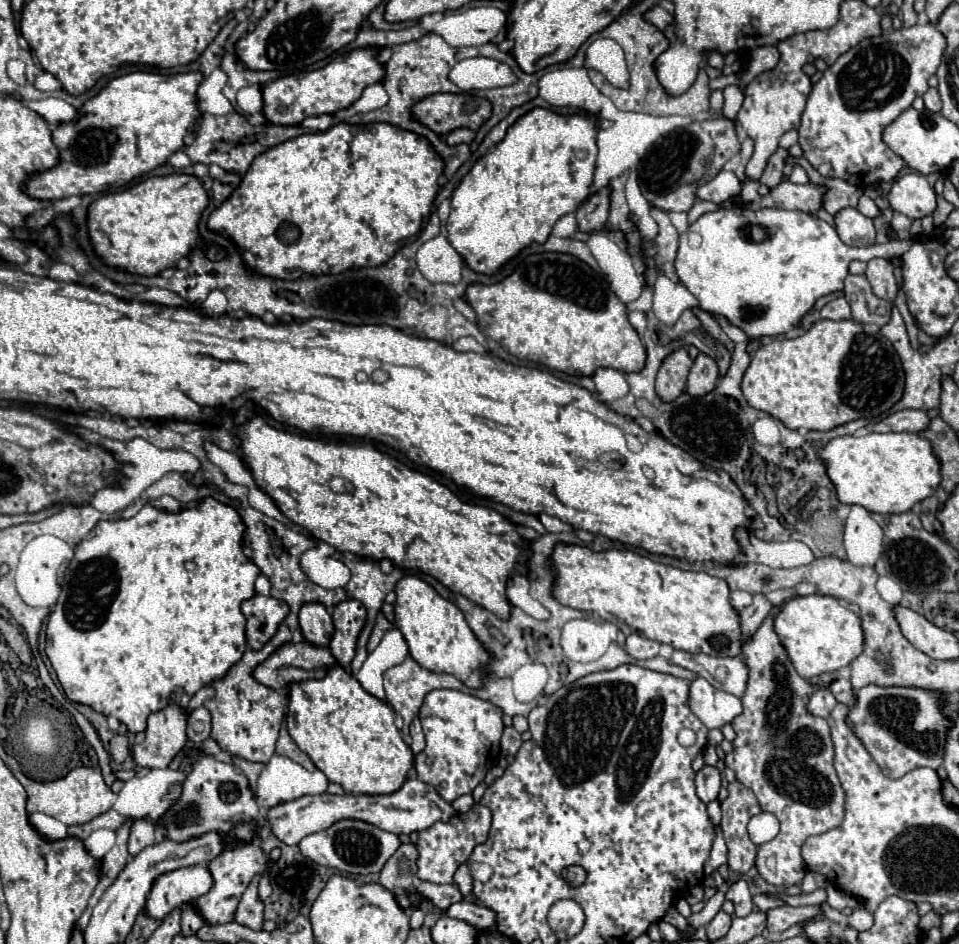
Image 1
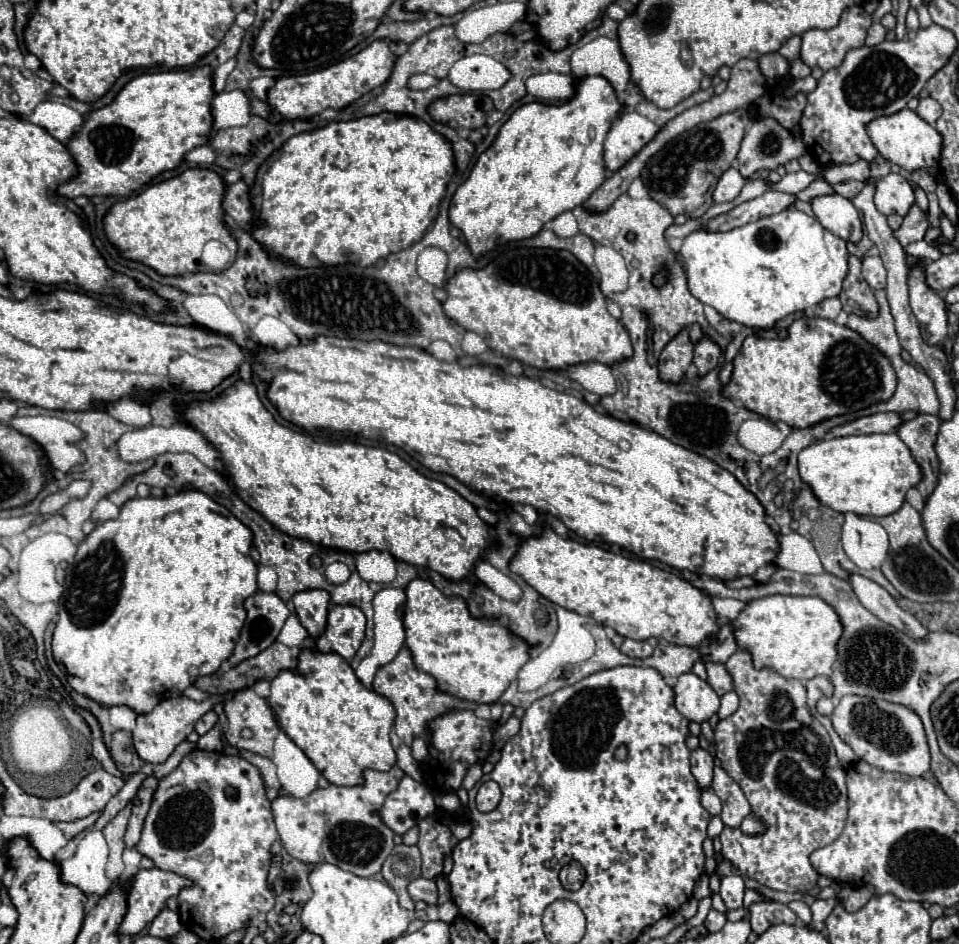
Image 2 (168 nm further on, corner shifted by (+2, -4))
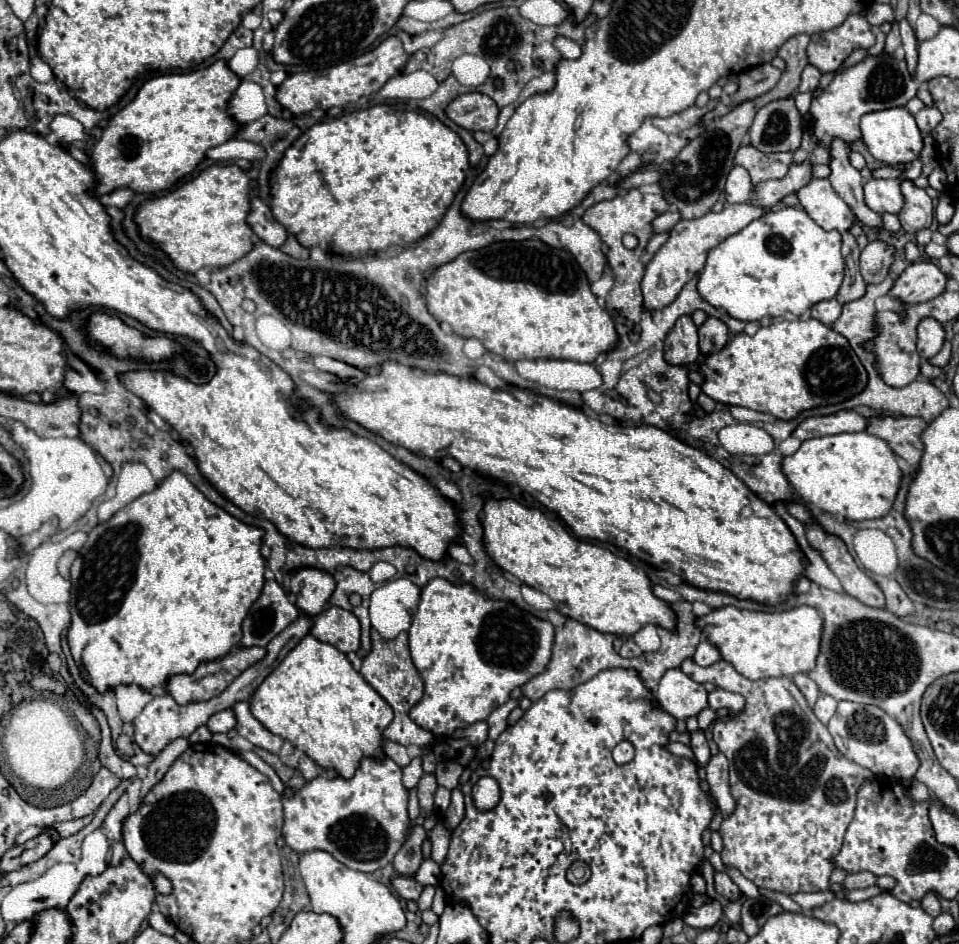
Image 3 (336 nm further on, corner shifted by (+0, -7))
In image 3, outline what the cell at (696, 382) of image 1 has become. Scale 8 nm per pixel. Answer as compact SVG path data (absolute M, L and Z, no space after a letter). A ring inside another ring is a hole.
M706 317L706 321L702 323L698 331L700 331L700 353L702 355L720 351L728 343L728 337L730 337L728 327L716 317Z

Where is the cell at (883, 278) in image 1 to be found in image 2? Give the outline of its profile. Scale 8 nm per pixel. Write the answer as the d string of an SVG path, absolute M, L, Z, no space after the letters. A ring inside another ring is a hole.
M878 256L862 260L862 276L870 284L872 290L884 290L886 288L886 268Z

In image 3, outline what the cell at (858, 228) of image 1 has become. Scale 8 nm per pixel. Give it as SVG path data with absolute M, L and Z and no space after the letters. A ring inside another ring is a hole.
M812 179L808 185L798 189L798 199L804 211L826 231L848 231L854 223L852 209L832 189L828 179Z

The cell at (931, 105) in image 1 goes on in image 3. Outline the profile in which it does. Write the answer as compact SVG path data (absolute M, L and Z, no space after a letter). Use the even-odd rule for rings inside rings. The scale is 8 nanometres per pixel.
M924 107L922 111L918 111L914 115L914 119L918 123L918 129L926 135L926 133L930 133L942 121L942 113L938 111L938 107Z

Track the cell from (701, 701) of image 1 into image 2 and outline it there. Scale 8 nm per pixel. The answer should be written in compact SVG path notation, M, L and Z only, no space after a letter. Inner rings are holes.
M688 672L678 678L678 684L674 686L676 692L676 708L682 716L686 716L690 722L706 722L710 720L720 706L718 694L710 688L710 684L696 674Z

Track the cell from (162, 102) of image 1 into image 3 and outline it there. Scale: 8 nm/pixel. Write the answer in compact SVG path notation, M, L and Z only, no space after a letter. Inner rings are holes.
M222 59L200 71L160 75L146 81L136 99L110 119L102 137L94 143L90 165L98 179L96 193L104 195L120 187L130 187L134 193L158 193L170 189L178 179L192 173L206 157L208 149L226 143L240 131L240 123L236 123L236 119L228 113L228 103L238 85L240 77L232 73L228 63Z

